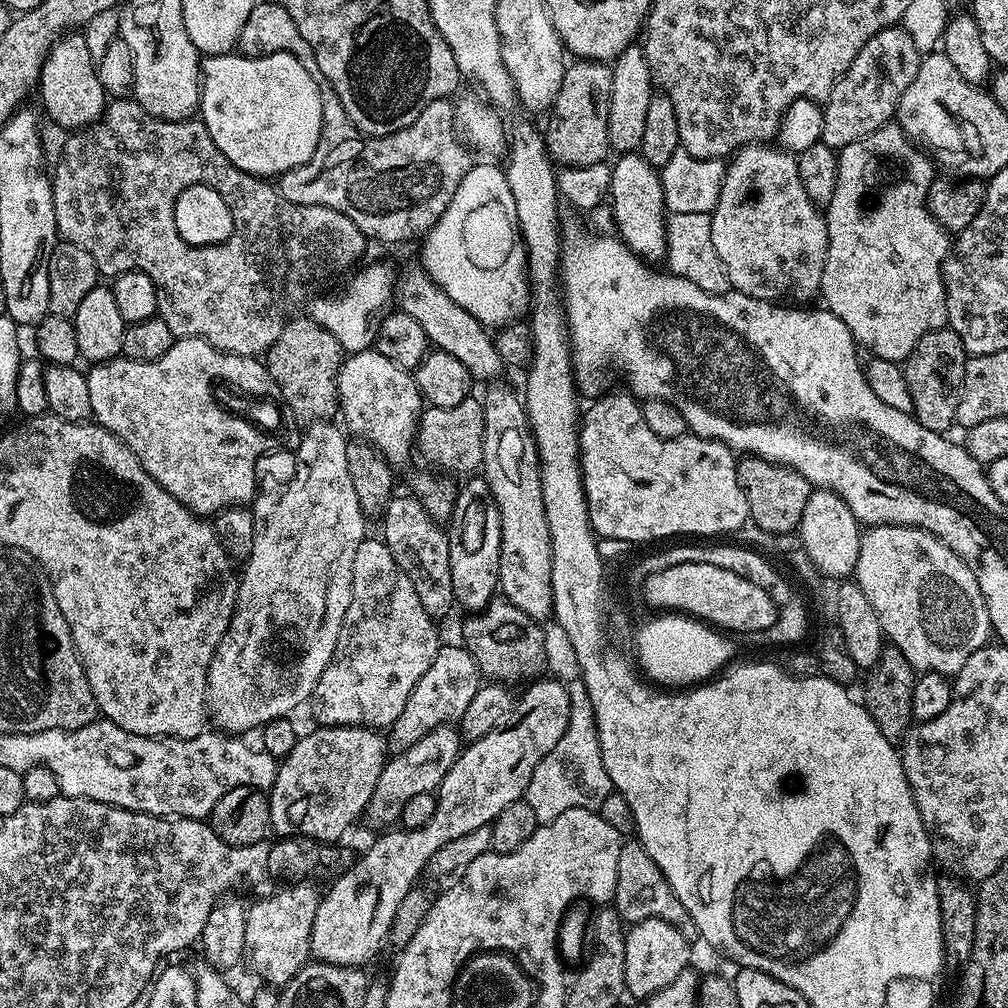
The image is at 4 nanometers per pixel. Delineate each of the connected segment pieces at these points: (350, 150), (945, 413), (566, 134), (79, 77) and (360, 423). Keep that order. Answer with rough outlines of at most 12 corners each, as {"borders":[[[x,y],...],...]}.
{"borders":[[[321,87],[282,198],[419,241],[472,169],[453,101],[366,136]],[[945,326],[903,361],[926,430],[956,424],[968,358]],[[564,69],[544,146],[557,165],[609,159],[612,69]],[[83,31],[65,32],[40,71],[49,118],[67,130],[104,115]],[[375,347],[345,355],[339,415],[399,466],[413,455],[415,375]]]}

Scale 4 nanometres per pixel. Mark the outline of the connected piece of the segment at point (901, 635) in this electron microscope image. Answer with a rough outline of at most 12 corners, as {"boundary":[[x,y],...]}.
{"boundary":[[871,525],[854,583],[917,673],[989,643],[978,578],[926,530]]}

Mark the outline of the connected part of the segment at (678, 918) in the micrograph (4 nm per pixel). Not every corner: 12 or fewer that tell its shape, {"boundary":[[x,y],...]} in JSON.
{"boundary":[[621,843],[614,907],[625,925],[656,916],[698,933],[640,843]]}

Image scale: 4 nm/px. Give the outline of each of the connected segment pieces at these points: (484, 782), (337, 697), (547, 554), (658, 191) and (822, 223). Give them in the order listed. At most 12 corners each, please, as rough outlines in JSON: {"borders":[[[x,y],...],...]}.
{"borders":[[[536,678],[471,741],[421,828],[388,830],[335,877],[312,956],[376,956],[430,858],[523,797],[570,722]],[[383,539],[354,553],[320,726],[387,730],[442,647]],[[482,396],[499,591],[552,616],[552,543],[523,399]],[[615,157],[615,235],[648,262],[668,254],[660,172]],[[768,142],[727,161],[710,238],[729,285],[820,296],[825,213],[797,157]]]}

